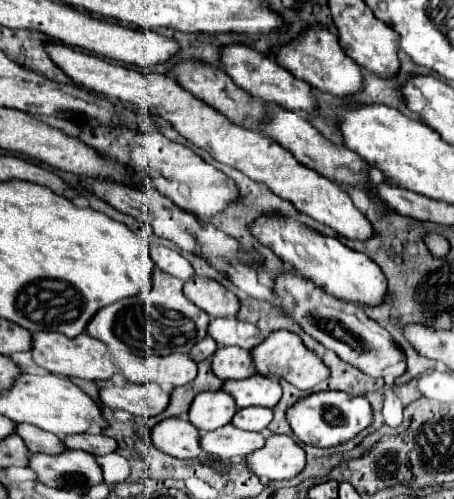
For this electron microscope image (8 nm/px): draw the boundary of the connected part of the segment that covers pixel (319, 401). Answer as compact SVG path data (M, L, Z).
M321 390L297 400L293 406L287 408L285 418L297 440L317 448L329 448L341 444L359 434L363 428L367 428L373 422L371 406L365 396L353 396L339 390Z

